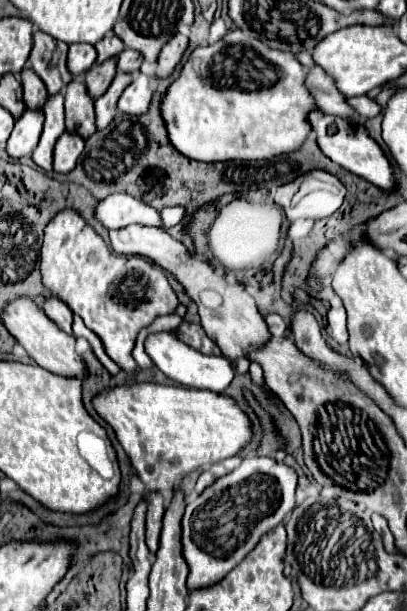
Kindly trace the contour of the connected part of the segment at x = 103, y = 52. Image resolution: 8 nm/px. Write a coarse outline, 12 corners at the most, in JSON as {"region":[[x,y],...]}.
{"region":[[108,33],[94,47],[96,63],[116,57],[124,51],[124,43],[114,33]]}

